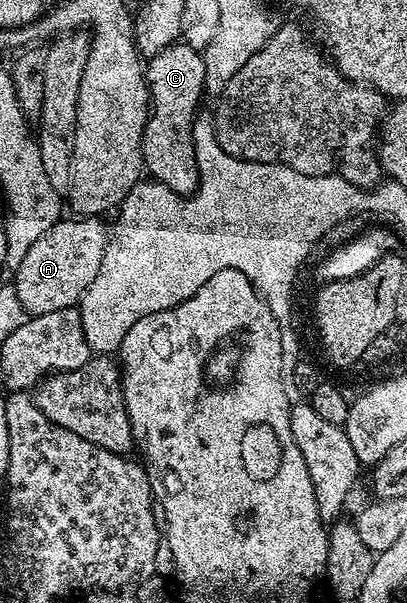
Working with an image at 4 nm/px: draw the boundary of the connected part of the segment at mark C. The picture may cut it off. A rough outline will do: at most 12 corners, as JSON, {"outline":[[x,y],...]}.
{"outline":[[176,41],[145,66],[141,144],[154,180],[199,183],[193,127],[208,69]]}

